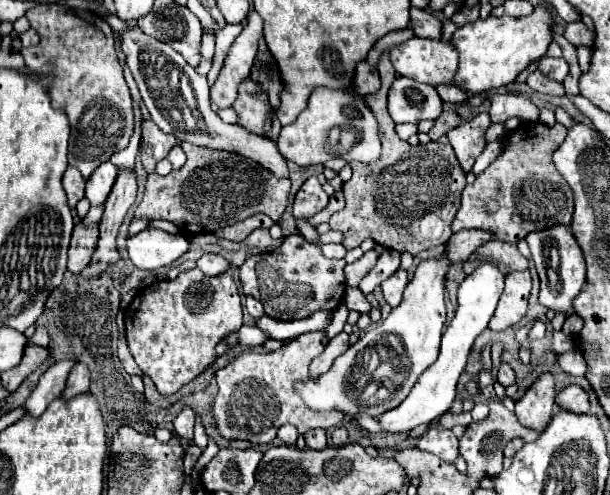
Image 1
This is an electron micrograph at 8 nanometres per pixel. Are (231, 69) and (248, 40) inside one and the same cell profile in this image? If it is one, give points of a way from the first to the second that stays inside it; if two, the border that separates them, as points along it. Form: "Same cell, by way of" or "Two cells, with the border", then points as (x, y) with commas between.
Same cell, by way of (240, 55)

